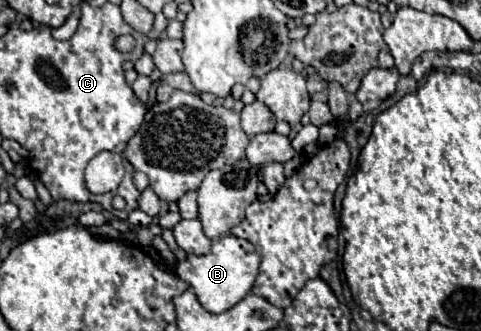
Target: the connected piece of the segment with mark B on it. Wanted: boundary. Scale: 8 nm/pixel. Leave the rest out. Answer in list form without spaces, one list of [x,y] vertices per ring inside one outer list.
[[[223,236],[211,244],[211,252],[205,256],[187,256],[183,262],[173,264],[177,276],[189,284],[189,288],[199,298],[201,306],[207,312],[219,314],[235,306],[239,300],[243,300],[259,274],[261,254],[249,244],[249,240],[241,240],[237,236]]]

